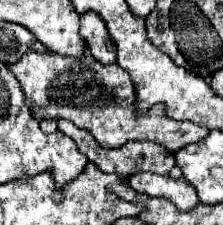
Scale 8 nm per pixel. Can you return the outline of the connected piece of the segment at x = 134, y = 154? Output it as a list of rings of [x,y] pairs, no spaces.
[[[58,120],[58,130],[64,132],[66,136],[70,136],[70,138],[78,144],[80,152],[84,152],[84,156],[86,156],[90,162],[94,162],[94,164],[96,164],[100,170],[104,170],[104,172],[114,172],[114,174],[118,174],[118,176],[132,176],[132,174],[136,174],[136,172],[168,174],[168,172],[176,166],[174,154],[168,152],[166,148],[162,148],[162,146],[156,144],[156,142],[128,142],[128,144],[124,144],[124,146],[118,148],[118,150],[106,150],[106,148],[100,148],[100,144],[96,142],[96,138],[94,138],[90,132],[76,128],[70,120]]]

